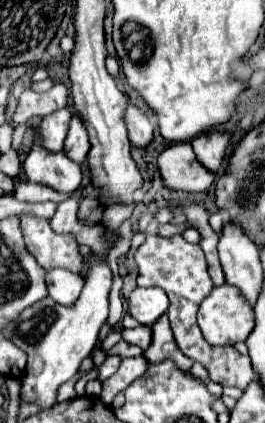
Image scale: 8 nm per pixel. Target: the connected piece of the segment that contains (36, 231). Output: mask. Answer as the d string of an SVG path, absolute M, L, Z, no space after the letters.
M21 217L21 231L23 231L23 237L25 237L25 245L29 249L29 253L37 259L37 263L43 267L43 269L55 269L55 267L61 267L61 269L67 269L67 271L73 271L73 273L81 273L85 271L85 261L79 253L79 243L75 241L75 237L71 233L65 233L65 235L59 235L51 229L49 221L45 219L39 219L39 217Z

